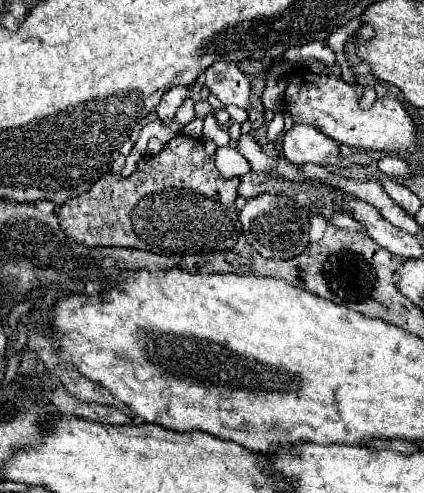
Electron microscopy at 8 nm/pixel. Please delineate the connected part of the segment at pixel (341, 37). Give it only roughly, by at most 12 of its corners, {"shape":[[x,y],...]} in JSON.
{"shape":[[360,17],[333,30],[325,42],[334,53],[360,26]]}

